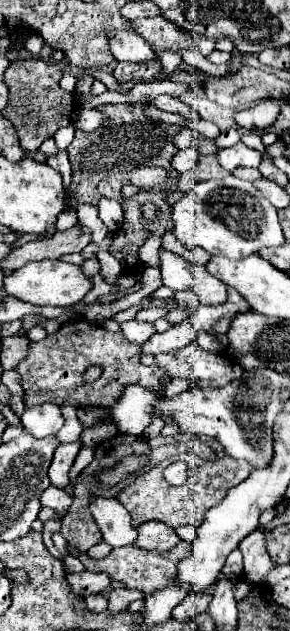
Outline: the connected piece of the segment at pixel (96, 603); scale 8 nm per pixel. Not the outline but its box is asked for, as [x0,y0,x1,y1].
[84,593,108,613]

